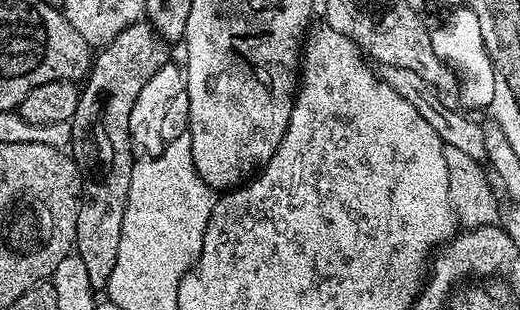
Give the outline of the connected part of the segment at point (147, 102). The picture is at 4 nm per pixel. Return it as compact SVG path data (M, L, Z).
M167 63L144 85L140 98L132 107L130 138L135 156L140 159L159 157L166 152L166 146L183 136L188 129L190 104L188 103L187 81L181 66Z

